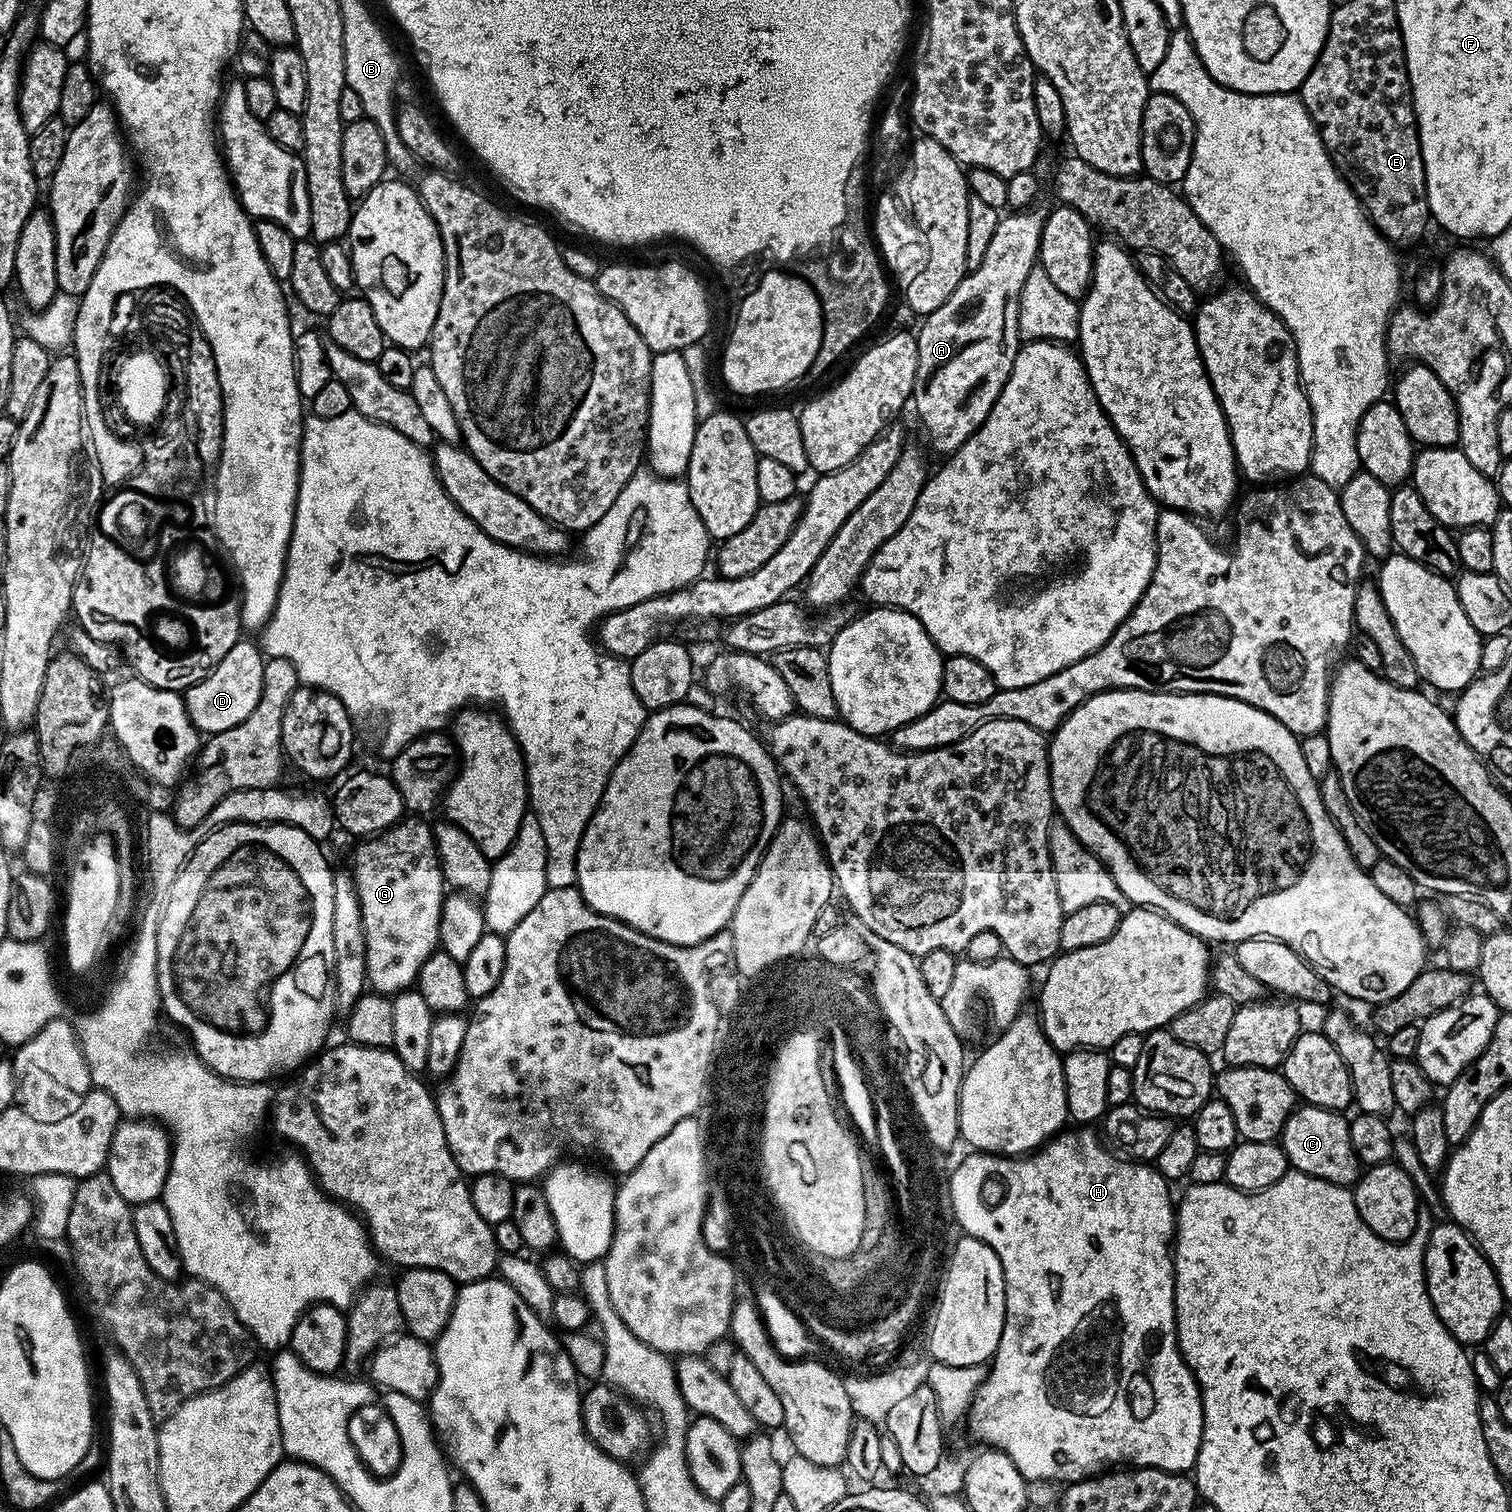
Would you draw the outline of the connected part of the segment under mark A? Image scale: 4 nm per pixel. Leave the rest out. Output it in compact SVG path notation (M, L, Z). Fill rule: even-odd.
M1035 208L1012 210L1001 215L998 230L994 230L994 238L982 257L982 266L971 269L950 294L950 298L946 298L946 302L942 302L938 310L923 317L924 325L921 326L920 332L915 333L918 370L914 378L910 404L911 407L916 407L916 416L936 452L957 452L978 431L982 422L986 422L998 394L1002 394L1002 386L1006 386L1008 375L1014 366L1014 358L1020 352L1020 295L1022 286L1026 286L1030 270L1038 264L1042 226L1046 215L1045 209Z

